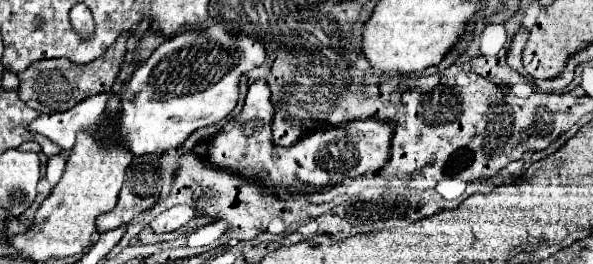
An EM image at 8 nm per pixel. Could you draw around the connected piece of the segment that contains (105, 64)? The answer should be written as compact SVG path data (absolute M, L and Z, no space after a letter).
M130 30L122 32L122 36L94 62L78 66L72 64L66 58L52 58L52 60L40 60L34 62L26 72L20 72L20 88L18 88L18 96L24 104L28 104L30 108L34 108L36 112L64 112L70 110L72 106L76 106L78 102L86 100L88 96L100 94L100 92L110 92L112 84L118 76L118 70L124 62L124 54L126 54L126 42L132 36Z

